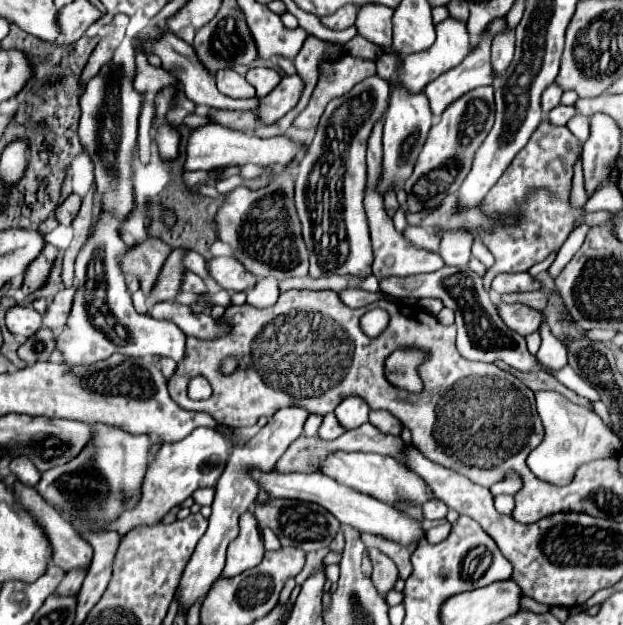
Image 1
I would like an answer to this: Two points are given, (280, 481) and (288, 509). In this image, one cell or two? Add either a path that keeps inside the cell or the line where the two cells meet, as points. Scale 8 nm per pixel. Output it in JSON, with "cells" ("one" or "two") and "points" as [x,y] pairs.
{"cells":"two","points":[[270,499],[288,498],[319,504],[326,511],[329,511],[330,515],[337,518],[338,523],[341,523],[342,527]]}

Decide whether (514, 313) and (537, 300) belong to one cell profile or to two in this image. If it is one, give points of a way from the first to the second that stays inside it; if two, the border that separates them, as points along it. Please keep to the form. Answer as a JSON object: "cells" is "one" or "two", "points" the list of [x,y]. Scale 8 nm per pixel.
{"cells":"two","points":[[497,301],[505,301],[507,304],[520,302],[543,315]]}

